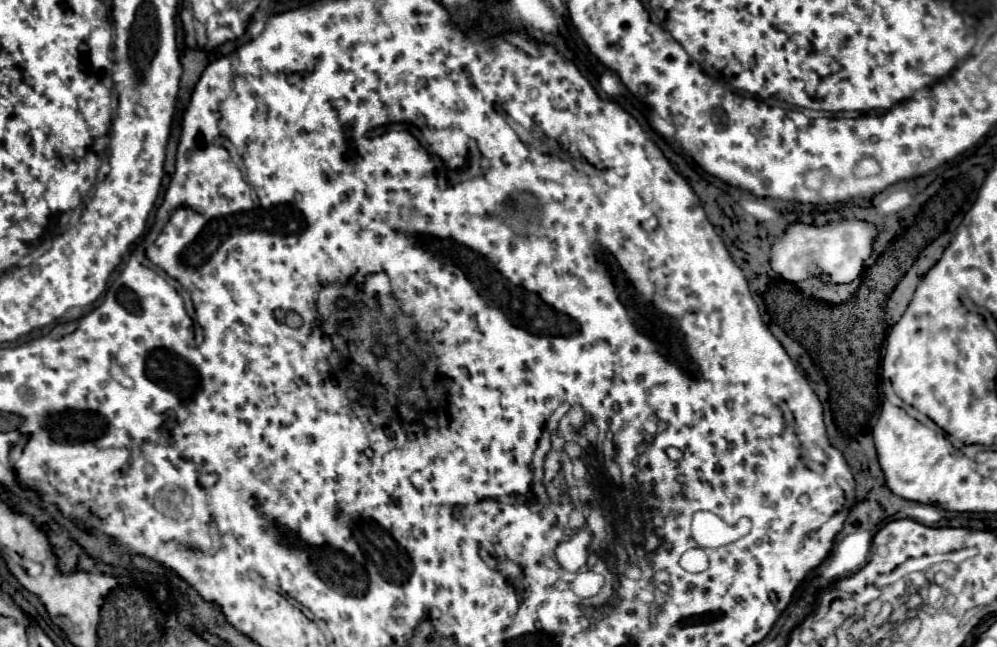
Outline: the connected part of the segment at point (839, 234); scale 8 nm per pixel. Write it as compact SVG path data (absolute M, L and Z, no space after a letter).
M842 219L838 223L808 225L802 221L784 227L782 235L776 237L770 251L770 267L780 277L790 283L798 284L808 277L824 279L830 285L852 283L862 275L864 263L870 259L874 241L878 239L878 227L868 221Z

